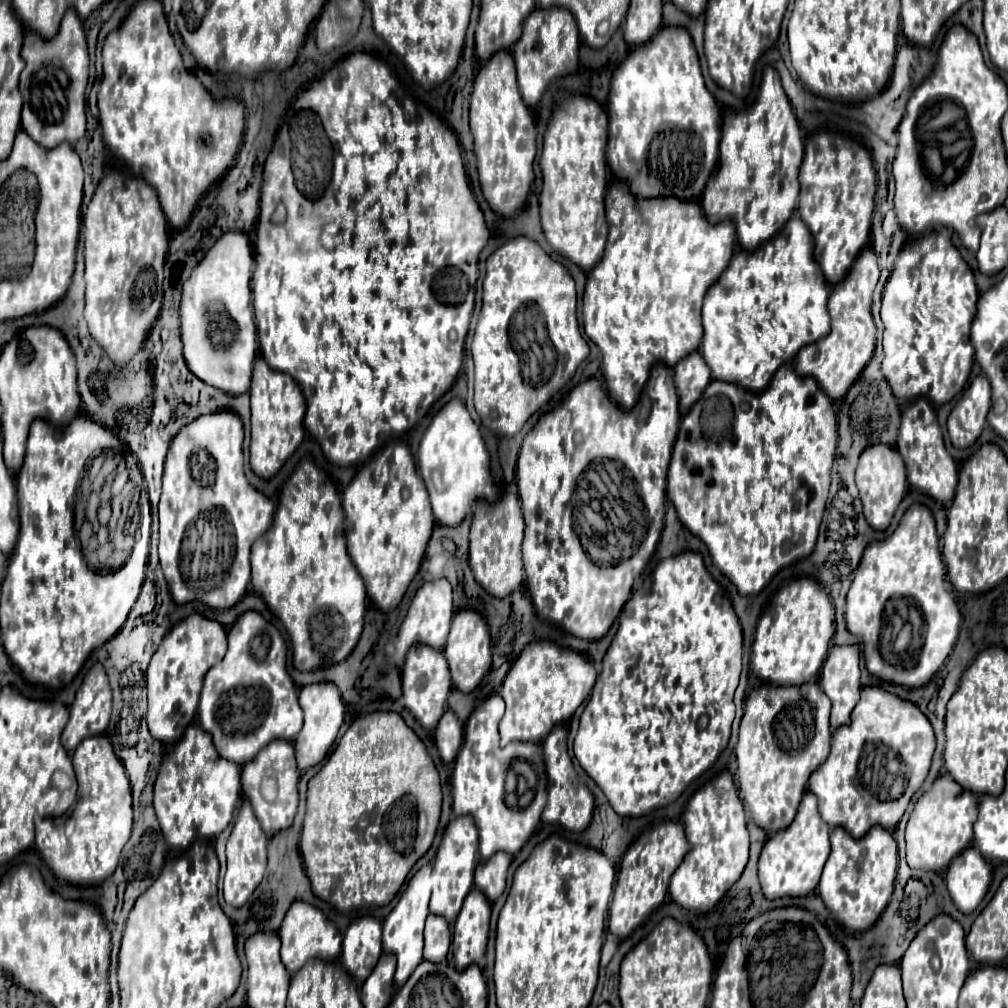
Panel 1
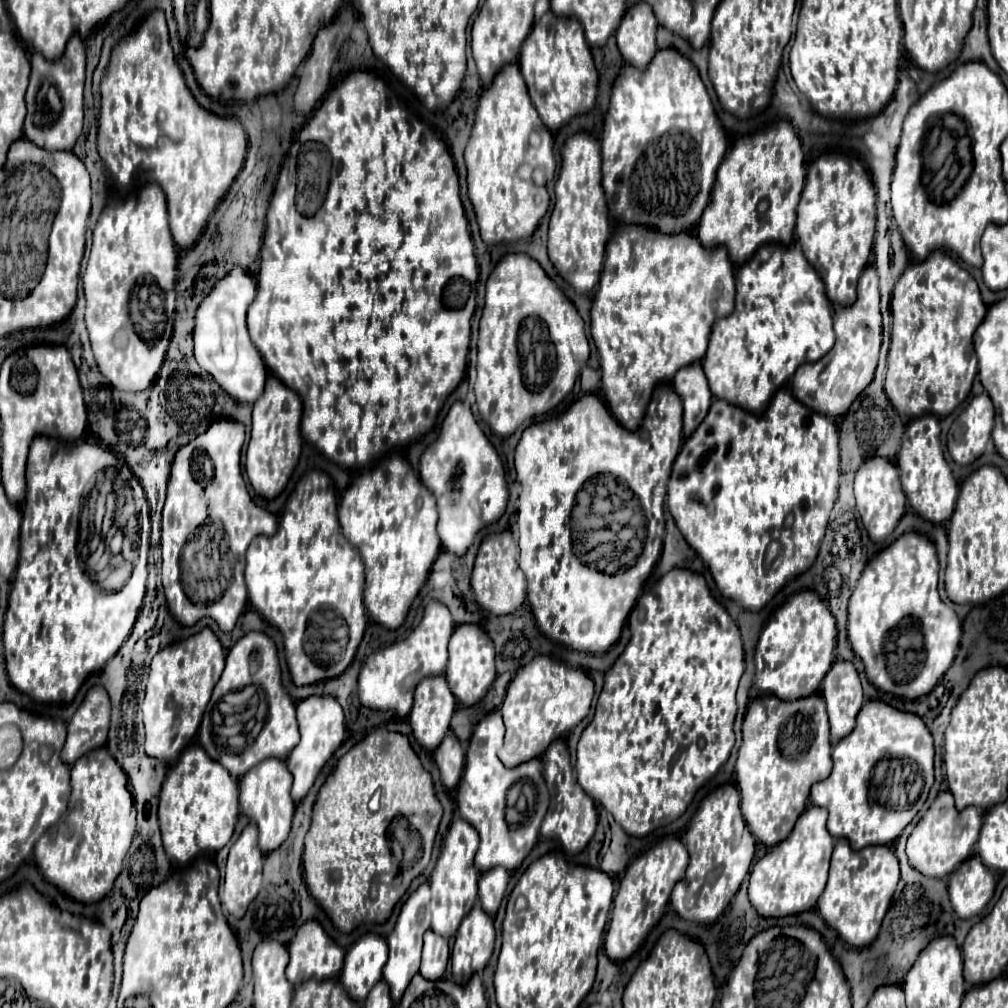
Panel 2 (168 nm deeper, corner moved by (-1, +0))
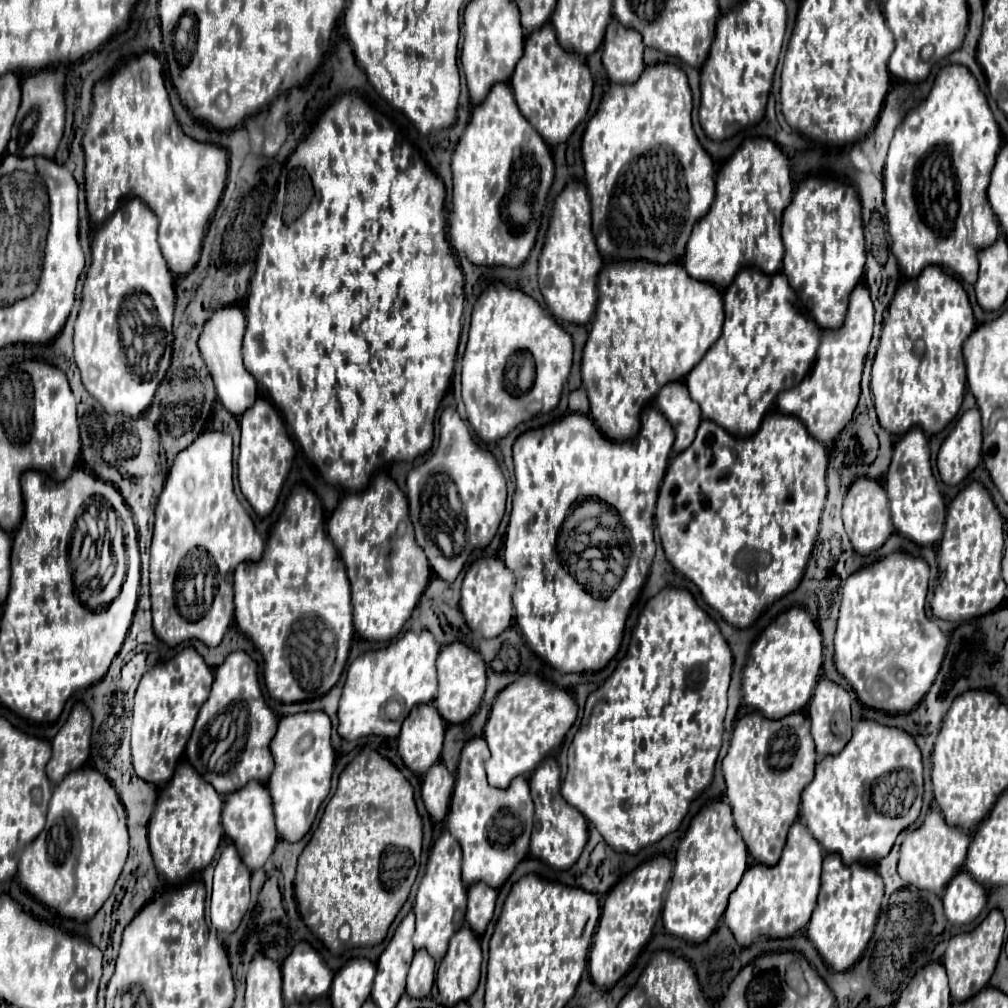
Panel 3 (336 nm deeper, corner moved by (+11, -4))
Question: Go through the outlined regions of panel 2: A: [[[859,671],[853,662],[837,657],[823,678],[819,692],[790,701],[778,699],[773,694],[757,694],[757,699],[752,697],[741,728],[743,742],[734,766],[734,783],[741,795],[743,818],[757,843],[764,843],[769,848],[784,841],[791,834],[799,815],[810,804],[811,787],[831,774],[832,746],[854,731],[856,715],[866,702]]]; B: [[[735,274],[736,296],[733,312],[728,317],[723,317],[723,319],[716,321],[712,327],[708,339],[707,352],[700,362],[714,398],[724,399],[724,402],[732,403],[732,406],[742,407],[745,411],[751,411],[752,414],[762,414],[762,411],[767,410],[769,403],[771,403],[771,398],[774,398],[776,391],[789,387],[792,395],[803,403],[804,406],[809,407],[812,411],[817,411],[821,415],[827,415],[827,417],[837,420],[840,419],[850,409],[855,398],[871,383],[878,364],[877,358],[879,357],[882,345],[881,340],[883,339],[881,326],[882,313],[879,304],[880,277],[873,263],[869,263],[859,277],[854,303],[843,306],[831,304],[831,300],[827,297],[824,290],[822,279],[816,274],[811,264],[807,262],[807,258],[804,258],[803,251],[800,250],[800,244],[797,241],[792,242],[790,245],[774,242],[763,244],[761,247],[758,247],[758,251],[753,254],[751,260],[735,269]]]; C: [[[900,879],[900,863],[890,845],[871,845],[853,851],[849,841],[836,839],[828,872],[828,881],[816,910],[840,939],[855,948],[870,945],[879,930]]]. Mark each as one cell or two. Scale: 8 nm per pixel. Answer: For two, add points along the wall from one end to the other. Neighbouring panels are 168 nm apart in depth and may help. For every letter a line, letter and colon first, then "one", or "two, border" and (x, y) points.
A: two, border (819, 692), (827, 713), (829, 739), (832, 745)
B: two, border (833, 305), (832, 347), (821, 358), (801, 364), (789, 380), (789, 386)
C: one

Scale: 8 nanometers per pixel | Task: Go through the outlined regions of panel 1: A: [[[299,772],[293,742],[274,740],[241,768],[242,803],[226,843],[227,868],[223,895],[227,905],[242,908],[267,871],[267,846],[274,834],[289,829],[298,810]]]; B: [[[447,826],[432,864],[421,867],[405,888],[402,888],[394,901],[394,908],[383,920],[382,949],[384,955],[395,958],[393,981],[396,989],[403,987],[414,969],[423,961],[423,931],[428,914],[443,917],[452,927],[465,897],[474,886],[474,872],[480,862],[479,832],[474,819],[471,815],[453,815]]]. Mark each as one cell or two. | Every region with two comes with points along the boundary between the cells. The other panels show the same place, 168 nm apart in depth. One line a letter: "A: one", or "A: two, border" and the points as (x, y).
A: two, border (242, 799), (244, 798), (249, 803), (259, 825), (268, 838)
B: two, border (431, 864), (431, 888), (429, 912)

